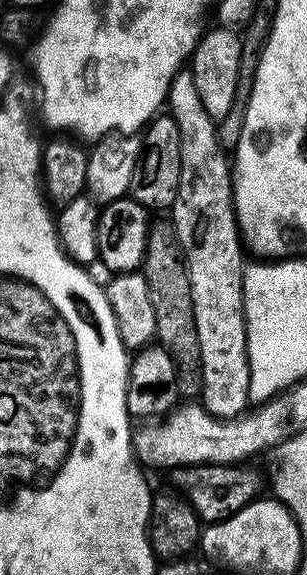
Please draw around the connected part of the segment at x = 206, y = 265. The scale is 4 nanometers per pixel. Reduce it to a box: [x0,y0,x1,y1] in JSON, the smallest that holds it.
[168,71,250,419]

